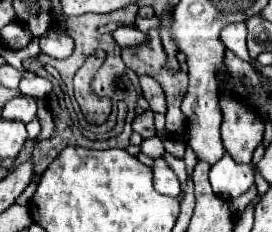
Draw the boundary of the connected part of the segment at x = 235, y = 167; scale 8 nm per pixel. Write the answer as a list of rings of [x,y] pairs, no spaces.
[[[225,154],[217,164],[211,166],[209,178],[215,194],[229,200],[235,200],[237,196],[247,192],[255,182],[251,164],[239,164],[229,158],[229,154]]]

